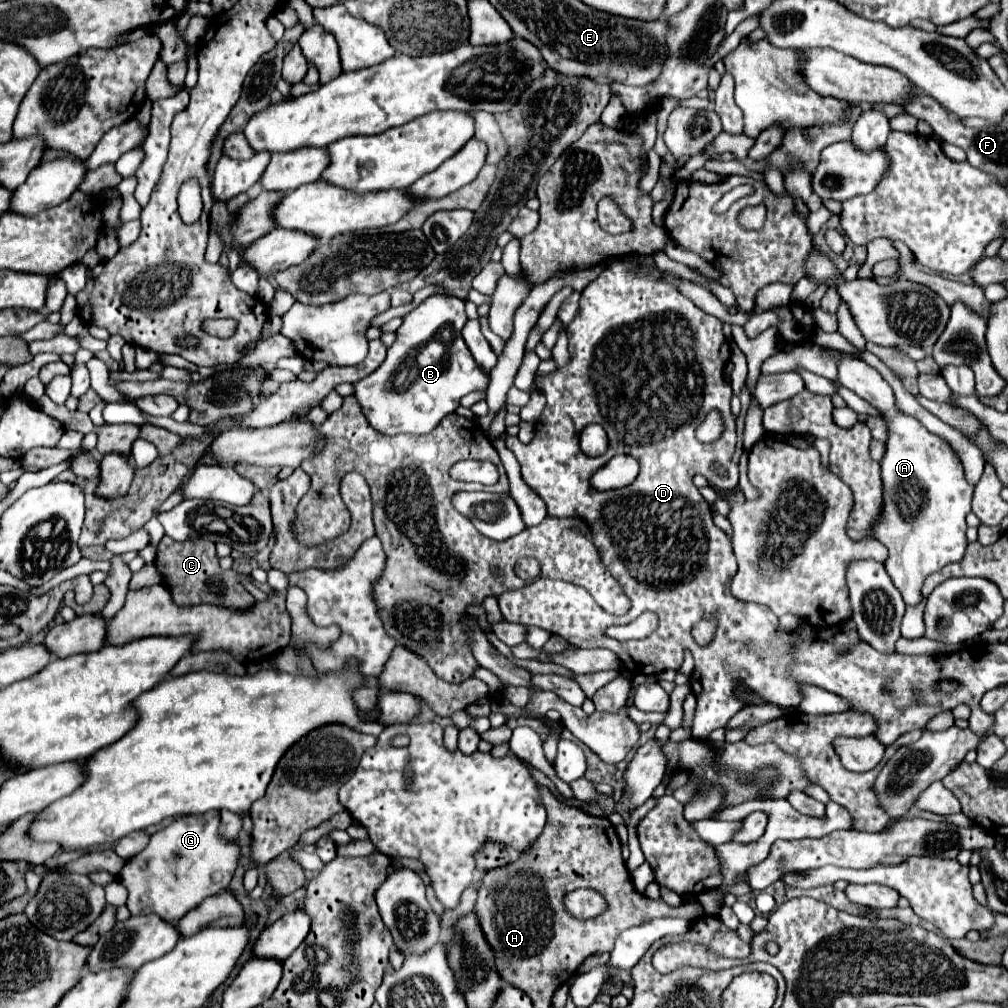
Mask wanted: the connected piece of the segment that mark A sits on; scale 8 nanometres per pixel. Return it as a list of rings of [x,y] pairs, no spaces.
[[[853,359],[851,361],[839,361],[839,383],[865,401],[869,401],[873,407],[881,411],[881,415],[889,423],[889,441],[887,441],[887,451],[881,461],[881,477],[885,485],[885,505],[883,505],[883,515],[879,517],[875,525],[875,537],[889,549],[889,557],[885,561],[885,569],[889,577],[893,579],[895,587],[903,595],[905,605],[917,605],[921,603],[921,585],[925,577],[933,571],[939,571],[947,563],[961,561],[965,555],[967,547],[967,537],[965,537],[965,515],[971,511],[971,497],[973,497],[973,487],[965,481],[963,465],[949,447],[949,443],[933,433],[929,433],[917,419],[903,415],[895,409],[895,397],[889,387],[889,383],[865,361]]]

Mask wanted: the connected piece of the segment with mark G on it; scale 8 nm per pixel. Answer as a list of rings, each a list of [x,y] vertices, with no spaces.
[[[219,813],[185,815],[157,831],[149,845],[125,863],[119,873],[119,881],[129,891],[127,909],[131,915],[157,913],[165,921],[179,921],[203,899],[229,887],[241,859],[241,849],[237,839],[225,839],[219,833],[219,825]]]

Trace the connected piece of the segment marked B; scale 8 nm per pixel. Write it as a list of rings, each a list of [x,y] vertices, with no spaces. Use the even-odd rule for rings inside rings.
[[[431,295],[405,315],[383,365],[353,385],[353,397],[359,399],[363,415],[375,431],[383,435],[431,433],[445,415],[459,407],[461,397],[487,389],[489,375],[479,369],[461,337],[465,323],[465,301],[449,295]]]

